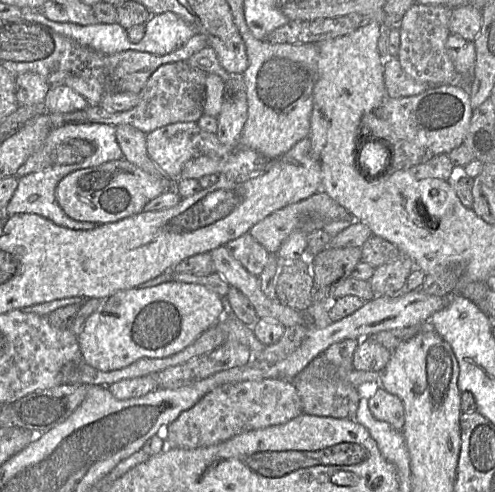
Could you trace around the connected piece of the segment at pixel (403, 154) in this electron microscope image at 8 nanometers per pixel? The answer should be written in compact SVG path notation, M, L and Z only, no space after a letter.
M458 83L432 86L414 96L387 97L361 119L357 146L379 144L387 155L385 170L388 173L409 170L462 145L473 111L467 88Z

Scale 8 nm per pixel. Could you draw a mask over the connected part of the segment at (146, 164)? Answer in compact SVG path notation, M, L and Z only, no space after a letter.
M130 125L116 127L116 140L124 159L159 179L166 185L166 188L172 189L173 183L171 180L147 153L146 135Z

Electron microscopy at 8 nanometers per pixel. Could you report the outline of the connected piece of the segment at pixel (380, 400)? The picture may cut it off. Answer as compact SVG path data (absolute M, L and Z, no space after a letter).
M380 387L368 400L368 407L375 419L389 423L398 431L403 429L405 409L398 396L390 394Z

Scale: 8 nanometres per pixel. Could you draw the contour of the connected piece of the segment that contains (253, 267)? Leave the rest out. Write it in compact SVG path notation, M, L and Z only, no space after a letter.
M249 233L229 241L226 245L229 253L251 274L259 276L272 256Z

